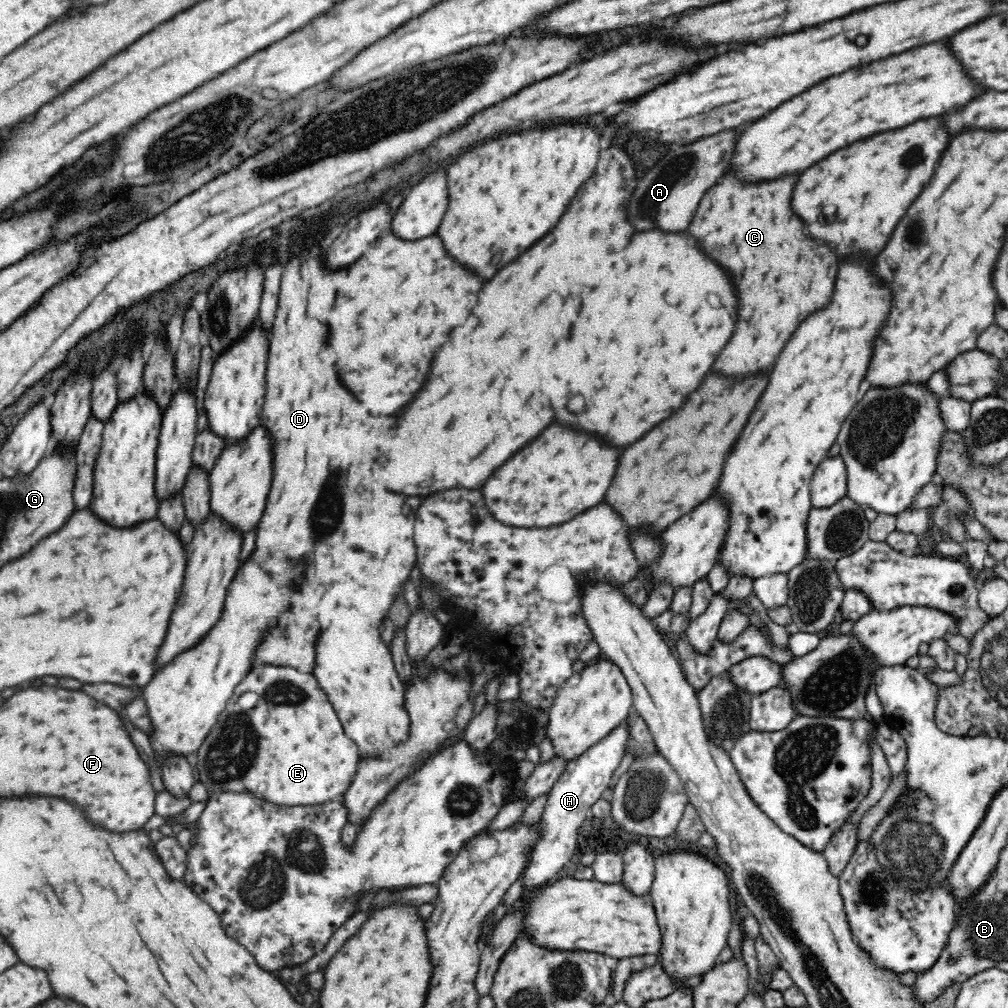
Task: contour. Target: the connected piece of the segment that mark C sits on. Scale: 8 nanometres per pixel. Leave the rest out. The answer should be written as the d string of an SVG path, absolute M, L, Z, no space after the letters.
M729 168L720 177L722 182L715 184L706 191L698 204L698 212L692 218L688 232L696 238L698 245L716 264L728 270L732 284L738 288L738 322L734 336L728 341L728 346L720 352L720 358L714 363L714 372L722 376L744 378L752 374L762 374L772 368L778 354L796 332L796 328L814 312L829 306L834 295L834 282L838 272L836 252L830 250L822 242L812 242L804 234L804 222L796 218L790 210L792 188L798 176L780 178L768 184L742 184L735 172Z

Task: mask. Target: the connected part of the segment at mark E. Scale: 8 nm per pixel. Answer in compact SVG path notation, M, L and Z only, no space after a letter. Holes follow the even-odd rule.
M262 664L236 685L228 699L226 710L222 711L196 756L196 770L199 782L214 792L249 792L256 798L264 798L280 806L314 806L342 796L352 784L358 770L356 744L346 736L332 704L318 686L312 674L302 674L292 668ZM244 692L256 692L258 704L252 710L242 710L238 698Z

